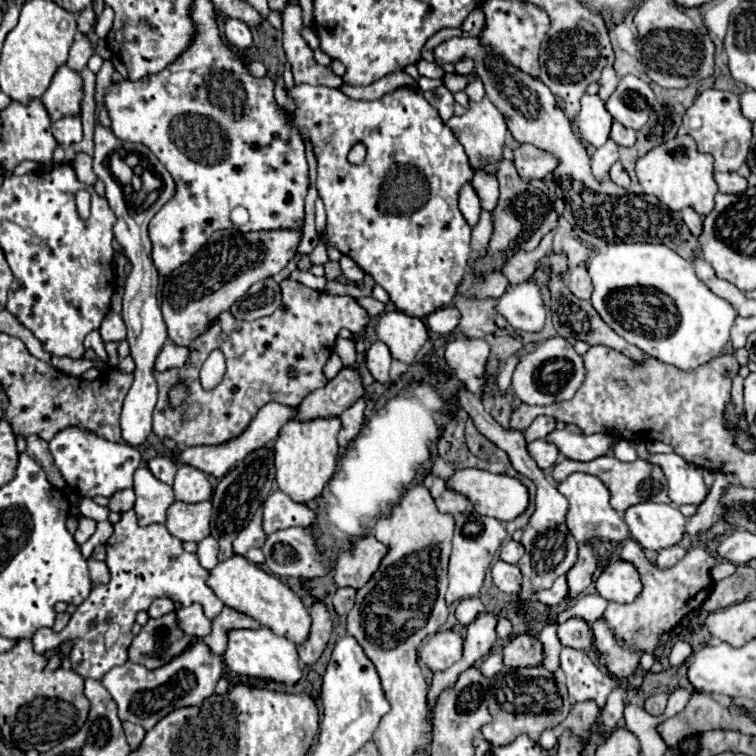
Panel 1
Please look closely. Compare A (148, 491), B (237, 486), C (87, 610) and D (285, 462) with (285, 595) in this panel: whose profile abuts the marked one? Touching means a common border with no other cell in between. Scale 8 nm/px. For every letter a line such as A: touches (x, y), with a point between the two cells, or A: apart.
A: apart
B: touches (227, 558)
C: touches (213, 589)
D: apart

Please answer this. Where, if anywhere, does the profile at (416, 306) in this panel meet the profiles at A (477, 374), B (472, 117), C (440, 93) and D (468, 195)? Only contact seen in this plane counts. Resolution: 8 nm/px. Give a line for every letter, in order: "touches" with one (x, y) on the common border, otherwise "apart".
A: apart
B: touches (461, 146)
C: touches (433, 107)
D: touches (459, 207)

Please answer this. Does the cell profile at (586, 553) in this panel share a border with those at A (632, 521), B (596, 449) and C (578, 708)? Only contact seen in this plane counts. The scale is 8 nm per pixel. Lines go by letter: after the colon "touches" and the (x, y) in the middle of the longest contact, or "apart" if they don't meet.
A: apart
B: apart
C: apart

